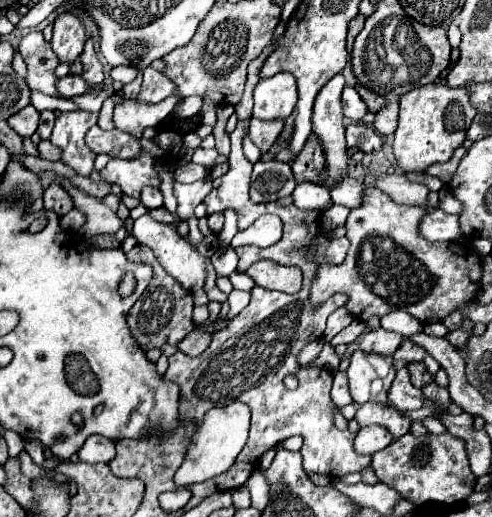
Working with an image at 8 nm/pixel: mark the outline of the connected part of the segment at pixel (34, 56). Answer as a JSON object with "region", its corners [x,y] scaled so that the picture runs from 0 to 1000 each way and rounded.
{"region":[[[61,62],[45,74],[37,101],[45,104],[53,128],[57,128],[57,166],[65,174],[81,174],[98,186],[118,190],[114,159],[118,147],[110,143],[118,120],[118,108],[102,93],[102,81],[89,77],[85,62]]]}

